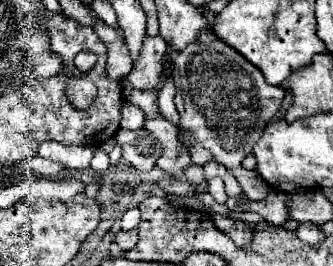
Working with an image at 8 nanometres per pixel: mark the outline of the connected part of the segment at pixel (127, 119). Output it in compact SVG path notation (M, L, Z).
M124 102L120 112L120 128L140 128L142 122L144 122L142 110L132 106L130 102Z

